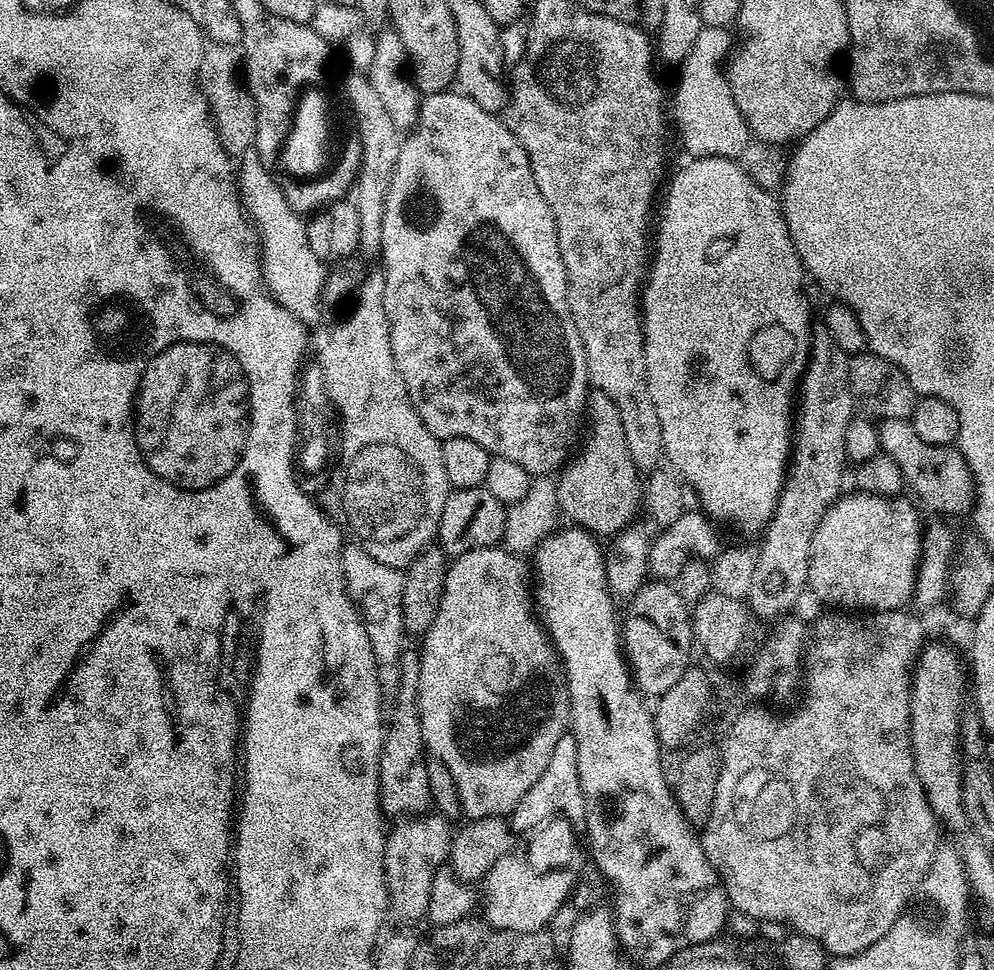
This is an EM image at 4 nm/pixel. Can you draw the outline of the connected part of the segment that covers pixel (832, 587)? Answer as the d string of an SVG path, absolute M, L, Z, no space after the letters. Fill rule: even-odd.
M853 492L854 494L848 496L843 495L836 500L835 503L828 508L823 518L819 520L818 529L814 532L814 539L811 543L810 569L807 571L807 587L810 592L822 602L830 606L838 606L840 610L871 610L871 611L899 611L903 609L908 600L911 601L916 588L916 578L920 566L922 556L922 539L924 533L923 523L919 522L919 514L916 510L917 505L911 500L906 500L904 496L887 497L870 495L868 493Z

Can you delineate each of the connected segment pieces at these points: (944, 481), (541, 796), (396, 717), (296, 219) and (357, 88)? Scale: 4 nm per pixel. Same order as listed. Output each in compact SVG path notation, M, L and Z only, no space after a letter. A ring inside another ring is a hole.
M880 420L878 427L880 429L880 447L882 451L890 458L894 458L894 462L898 462L898 470L902 470L905 485L910 489L910 492L912 488L913 494L911 493L911 495L921 505L924 503L930 511L937 512L940 515L937 517L940 518L948 518L944 516L967 517L971 513L974 503L974 485L968 463L964 455L960 453L959 447L950 444L934 446L930 442L922 442L922 438L918 438L914 426L908 420Z
M570 734L558 738L554 745L554 755L550 757L546 770L538 778L538 782L530 786L528 793L522 794L522 802L514 806L510 828L516 834L532 834L557 818L568 821L576 834L583 833L586 829L586 802L582 794L582 782L578 778L578 746Z
M412 646L405 647L400 654L398 665L401 670L400 684L394 689L396 705L392 713L387 713L384 741L378 762L380 775L380 811L399 817L401 814L424 814L429 811L432 803L427 777L427 764L420 711L416 705L416 687L420 673L420 654ZM399 812L404 812L400 813Z
M254 150L239 157L238 191L248 219L260 235L260 269L264 275L265 288L277 304L290 310L290 314L294 314L304 325L319 325L325 261L320 260L314 250L310 250L305 217L293 210L282 194L279 182L270 174L270 170L266 170L266 166L262 166L260 156Z
M349 74L342 80L342 92L347 107L352 107L352 116L356 133L360 135L362 154L360 155L360 173L356 175L354 185L354 203L358 210L359 251L373 258L379 257L382 246L382 214L386 210L386 194L390 190L390 178L394 178L394 166L398 166L398 154L402 143L402 134L394 126L386 105L371 88L367 75Z

